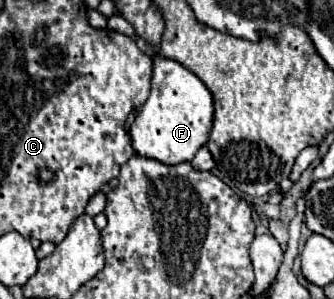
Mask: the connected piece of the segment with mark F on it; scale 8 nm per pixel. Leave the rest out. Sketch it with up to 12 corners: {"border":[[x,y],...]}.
{"border":[[151,57],[151,95],[129,127],[139,155],[191,161],[213,95],[181,63]]}

